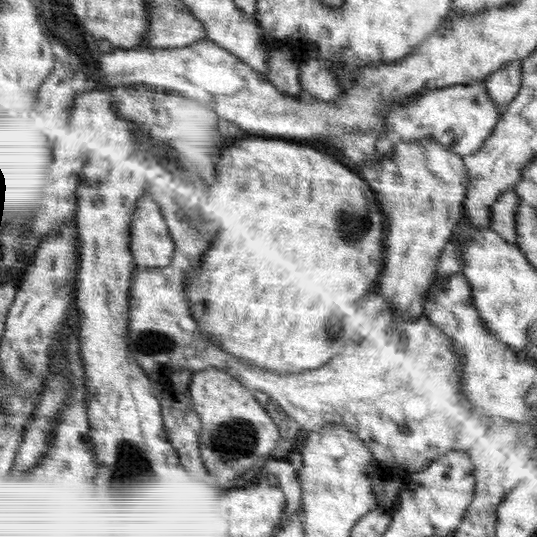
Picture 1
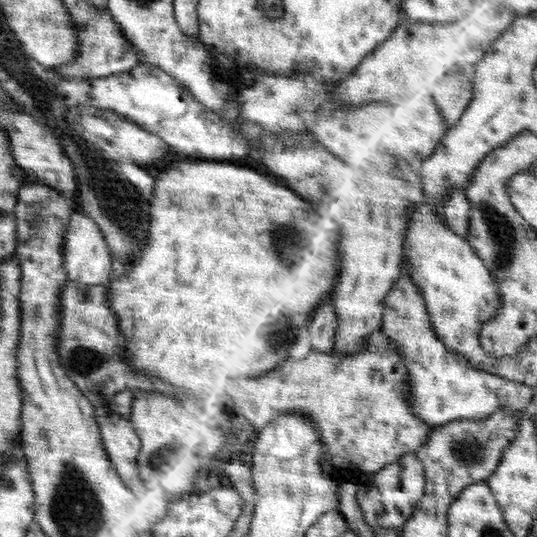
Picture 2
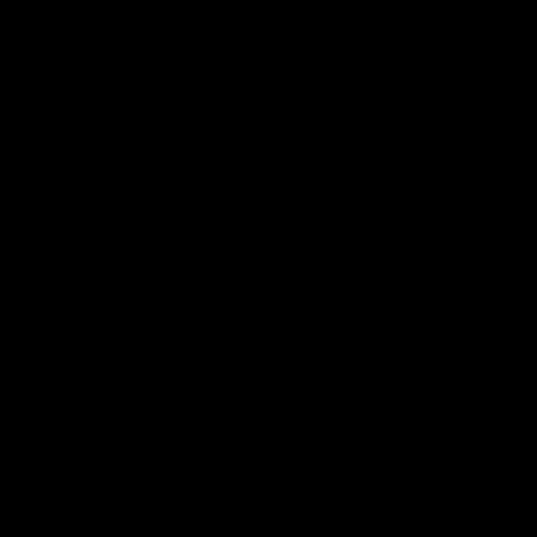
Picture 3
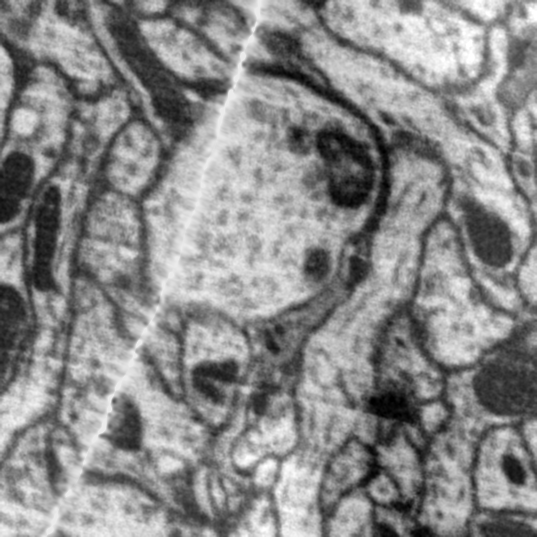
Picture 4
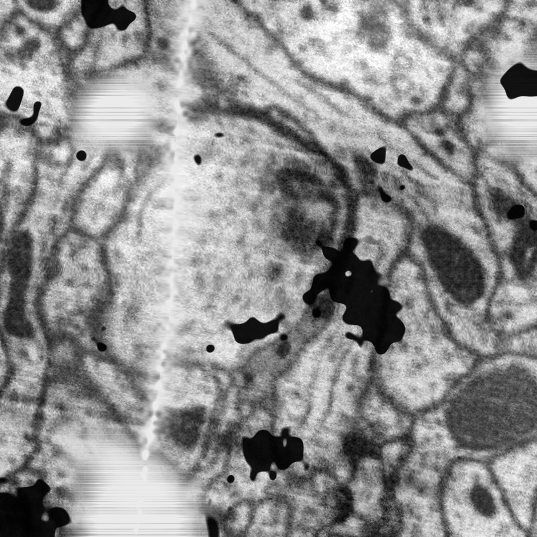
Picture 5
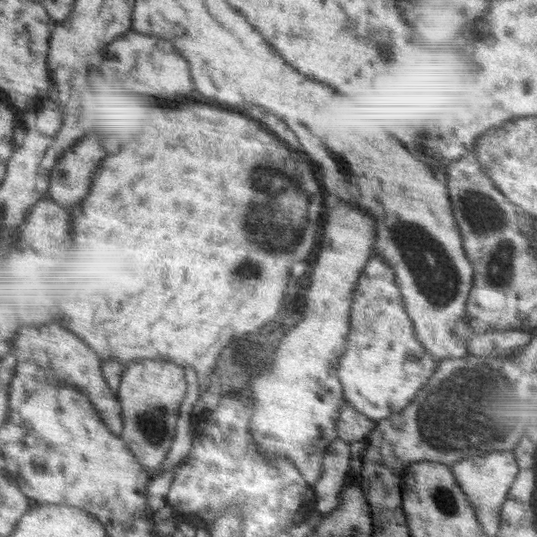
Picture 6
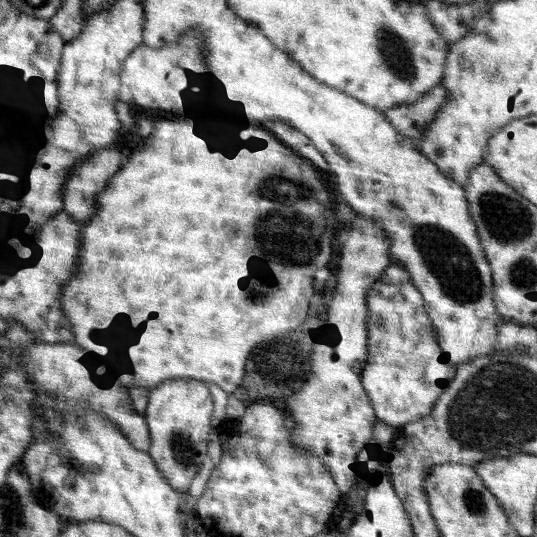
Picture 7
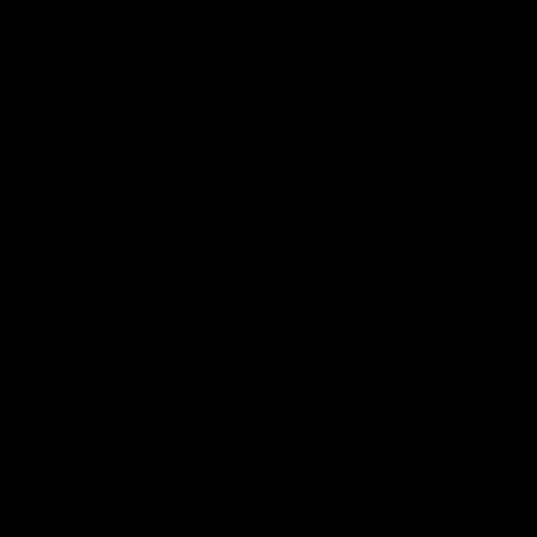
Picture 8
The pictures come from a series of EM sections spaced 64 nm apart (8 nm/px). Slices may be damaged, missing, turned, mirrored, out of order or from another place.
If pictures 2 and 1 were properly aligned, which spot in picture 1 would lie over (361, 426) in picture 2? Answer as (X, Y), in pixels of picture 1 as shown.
(410, 424)

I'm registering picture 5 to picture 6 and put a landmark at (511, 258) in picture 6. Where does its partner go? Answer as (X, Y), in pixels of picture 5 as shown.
(535, 251)

